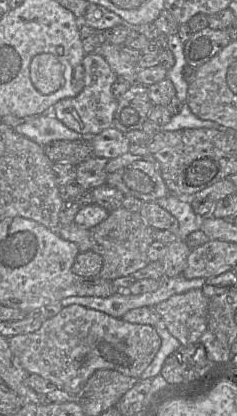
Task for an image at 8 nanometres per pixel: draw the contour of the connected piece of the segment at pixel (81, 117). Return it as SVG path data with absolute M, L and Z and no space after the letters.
M97 52L86 54L82 64L85 69L84 88L77 96L58 101L52 112L69 129L83 135L97 135L113 126L117 98L112 93L112 85L117 75Z

